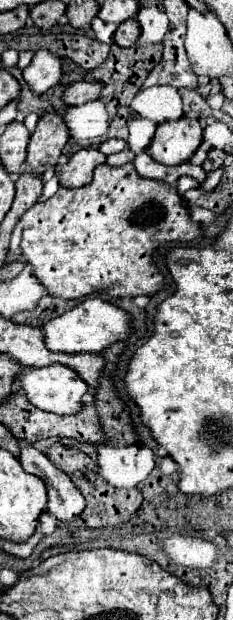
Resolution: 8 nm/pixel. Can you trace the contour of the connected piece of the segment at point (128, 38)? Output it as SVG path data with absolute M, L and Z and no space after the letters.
M128 19L118 25L114 33L114 43L120 47L132 47L140 35L140 27L136 25L136 19Z

